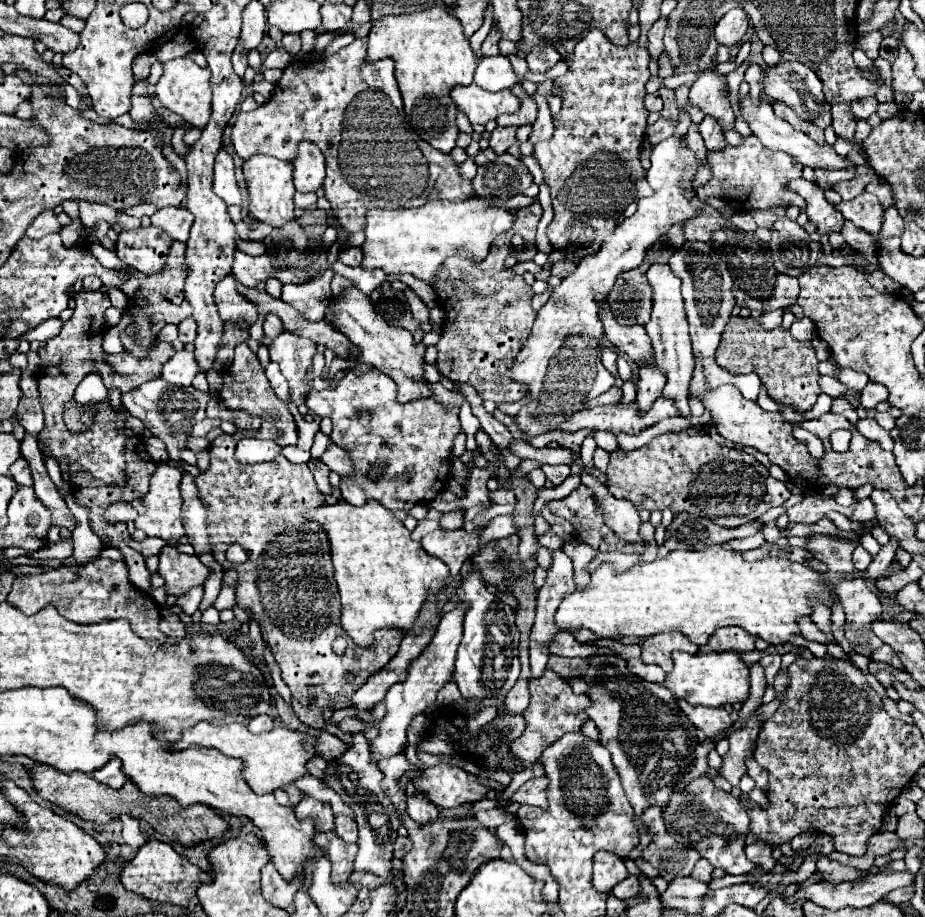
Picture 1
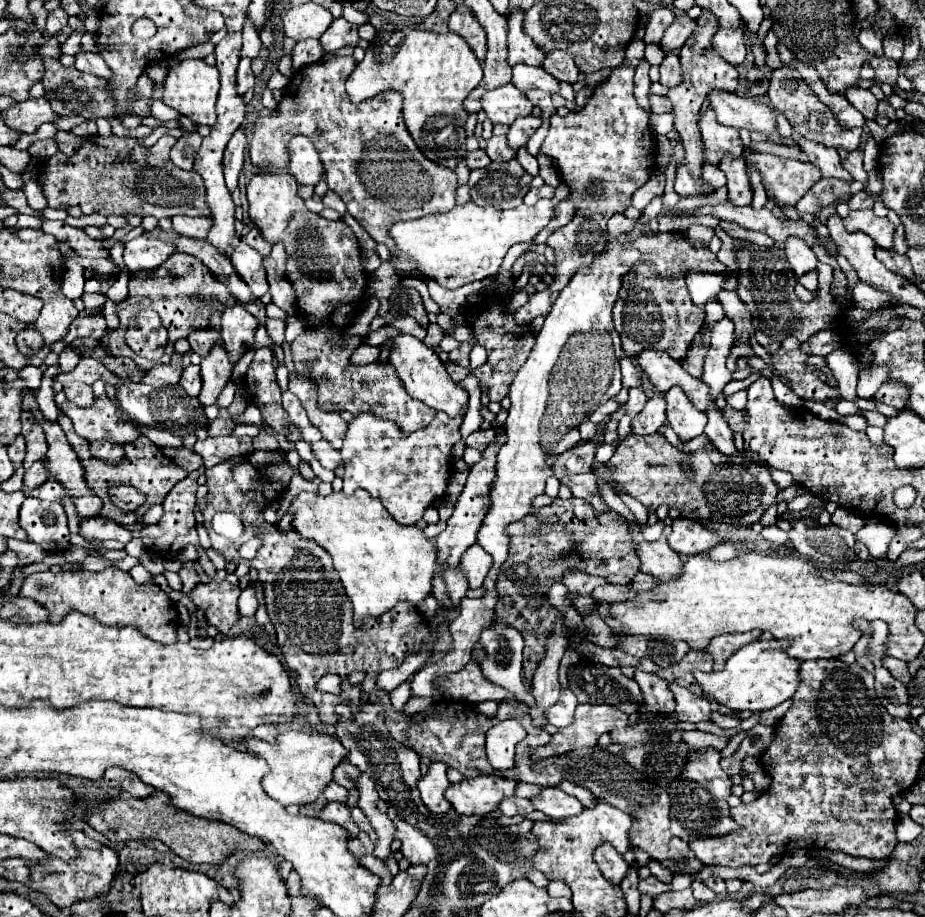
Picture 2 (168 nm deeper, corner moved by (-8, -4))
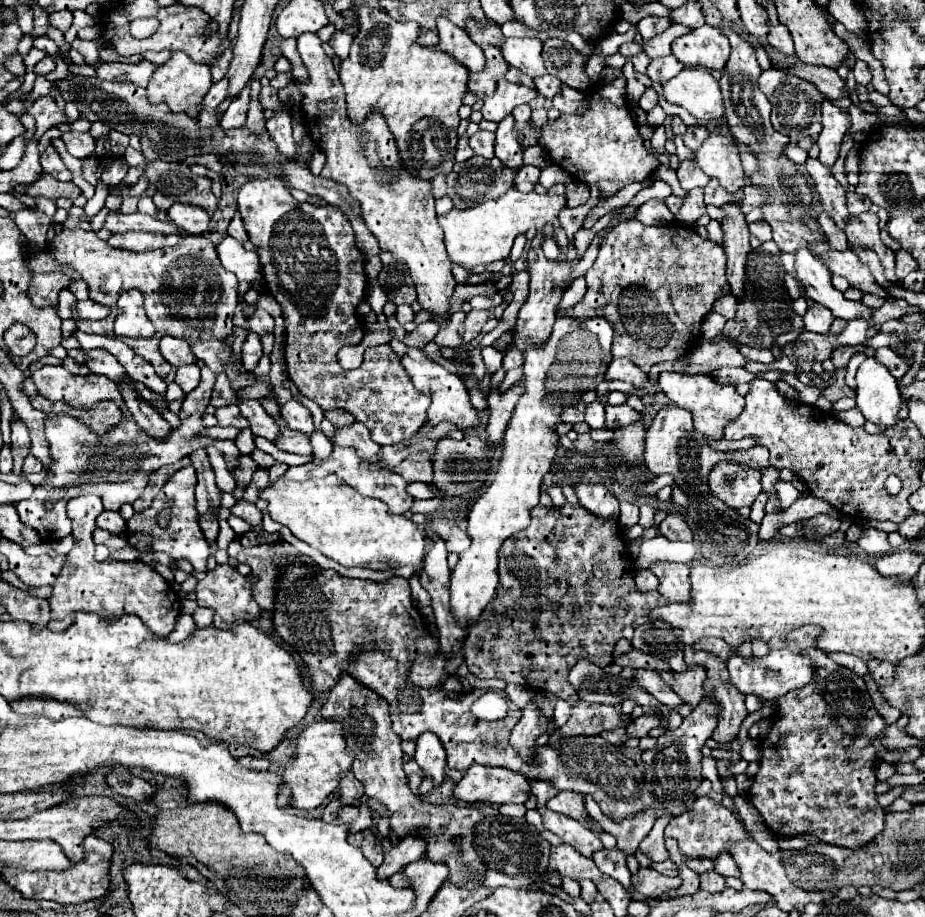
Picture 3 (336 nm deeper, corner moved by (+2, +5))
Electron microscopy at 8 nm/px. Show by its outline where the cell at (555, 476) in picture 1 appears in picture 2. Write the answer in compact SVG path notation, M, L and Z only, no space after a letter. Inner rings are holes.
M586 472L586 474L576 474L576 476L568 476L560 480L562 484L566 484L574 496L580 496L584 500L590 500L590 504L596 506L596 510L608 510L608 506L602 502L598 488L596 488L596 474Z

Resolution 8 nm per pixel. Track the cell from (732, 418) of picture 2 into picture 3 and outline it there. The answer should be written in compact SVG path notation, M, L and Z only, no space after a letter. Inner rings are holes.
M660 373L658 383L662 391L680 407L688 409L694 417L694 427L712 441L722 439L726 423L734 421L744 409L744 397L738 395L734 385L718 385L710 375L682 375L682 373Z

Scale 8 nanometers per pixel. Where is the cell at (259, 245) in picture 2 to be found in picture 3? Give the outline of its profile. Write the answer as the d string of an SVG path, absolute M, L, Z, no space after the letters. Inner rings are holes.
M234 215L234 219L230 221L230 225L228 225L228 235L232 235L234 239L238 239L240 243L242 243L242 241L248 241L248 233L246 233L246 229L244 229L244 223L242 223L240 215Z

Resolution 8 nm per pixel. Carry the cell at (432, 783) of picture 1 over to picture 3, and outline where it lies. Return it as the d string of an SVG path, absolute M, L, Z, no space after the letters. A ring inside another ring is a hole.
M472 765L464 779L456 783L454 797L460 801L488 801L496 805L526 803L530 787L522 773L514 773L502 767Z

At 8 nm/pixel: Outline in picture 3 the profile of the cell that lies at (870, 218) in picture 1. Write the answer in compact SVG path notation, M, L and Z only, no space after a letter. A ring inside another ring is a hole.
M860 213L858 217L852 217L844 229L850 247L862 247L870 249L880 257L880 263L884 267L886 279L890 283L898 283L900 279L894 273L894 251L888 249L880 239L878 229L878 215L874 213Z

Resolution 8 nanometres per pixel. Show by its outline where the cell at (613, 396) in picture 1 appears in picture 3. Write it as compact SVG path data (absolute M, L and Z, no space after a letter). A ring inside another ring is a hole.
M580 401L580 403L576 403L576 405L572 405L572 407L568 407L566 411L562 411L562 417L560 417L560 421L562 423L578 423L578 421L584 421L584 403Z

